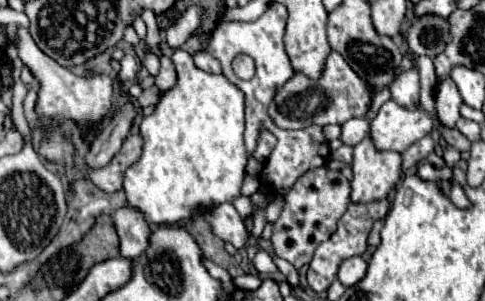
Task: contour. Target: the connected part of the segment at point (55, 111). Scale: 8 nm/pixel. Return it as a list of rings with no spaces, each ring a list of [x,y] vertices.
[[[28,29],[18,31],[18,55],[26,67],[30,67],[36,81],[42,85],[38,91],[38,103],[36,113],[40,117],[56,117],[62,119],[74,119],[80,125],[94,125],[98,123],[108,111],[112,103],[112,79],[108,75],[90,75],[90,77],[78,77],[70,69],[58,65],[54,59],[50,59],[46,53],[38,49],[34,39],[30,37]]]

